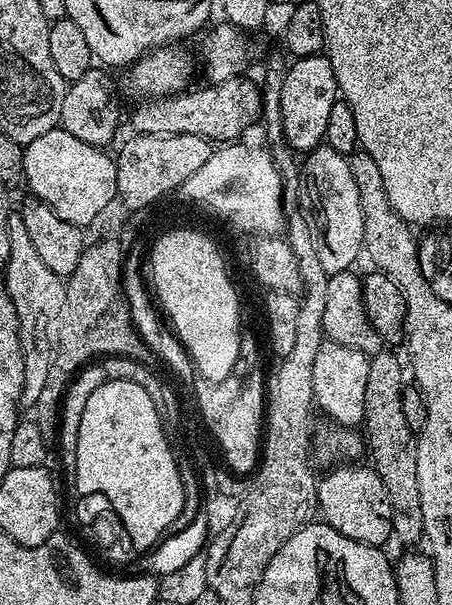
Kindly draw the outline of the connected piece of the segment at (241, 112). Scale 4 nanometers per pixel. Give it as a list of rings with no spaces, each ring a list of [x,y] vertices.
[[[236,78],[212,83],[196,92],[184,90],[176,95],[157,96],[144,99],[131,112],[131,132],[148,136],[169,134],[197,134],[212,142],[235,142],[251,123],[261,116],[263,98],[258,83]]]

